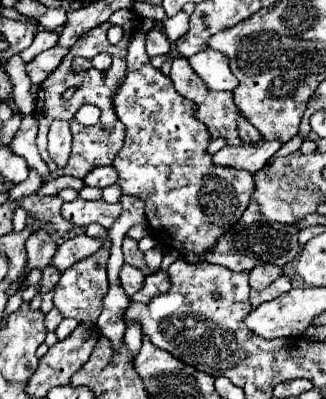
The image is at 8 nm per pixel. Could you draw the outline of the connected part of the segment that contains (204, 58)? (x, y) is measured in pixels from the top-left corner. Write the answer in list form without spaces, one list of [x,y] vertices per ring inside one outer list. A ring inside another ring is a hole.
[[[204,49],[192,57],[188,57],[190,67],[198,73],[198,77],[206,83],[208,89],[214,91],[232,91],[238,87],[238,79],[228,67],[228,57],[214,51]]]

